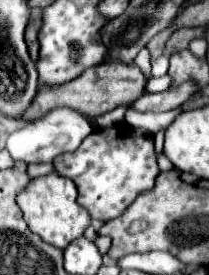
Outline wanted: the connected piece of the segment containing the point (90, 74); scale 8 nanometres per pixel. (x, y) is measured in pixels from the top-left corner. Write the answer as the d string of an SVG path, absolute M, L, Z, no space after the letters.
M108 61L98 67L86 69L78 79L66 83L66 87L46 87L46 89L40 87L38 95L34 97L34 103L26 109L26 115L22 115L22 119L24 121L40 119L56 107L72 107L76 111L82 111L86 117L96 119L120 105L132 105L140 95L146 93L146 83L148 77L140 71L140 67Z

